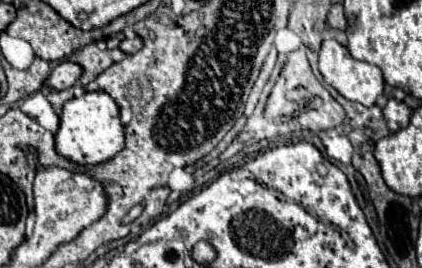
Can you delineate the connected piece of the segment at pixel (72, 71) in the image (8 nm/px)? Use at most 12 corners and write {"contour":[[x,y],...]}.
{"contour":[[63,61],[49,73],[45,87],[69,89],[81,75],[79,65]]}

